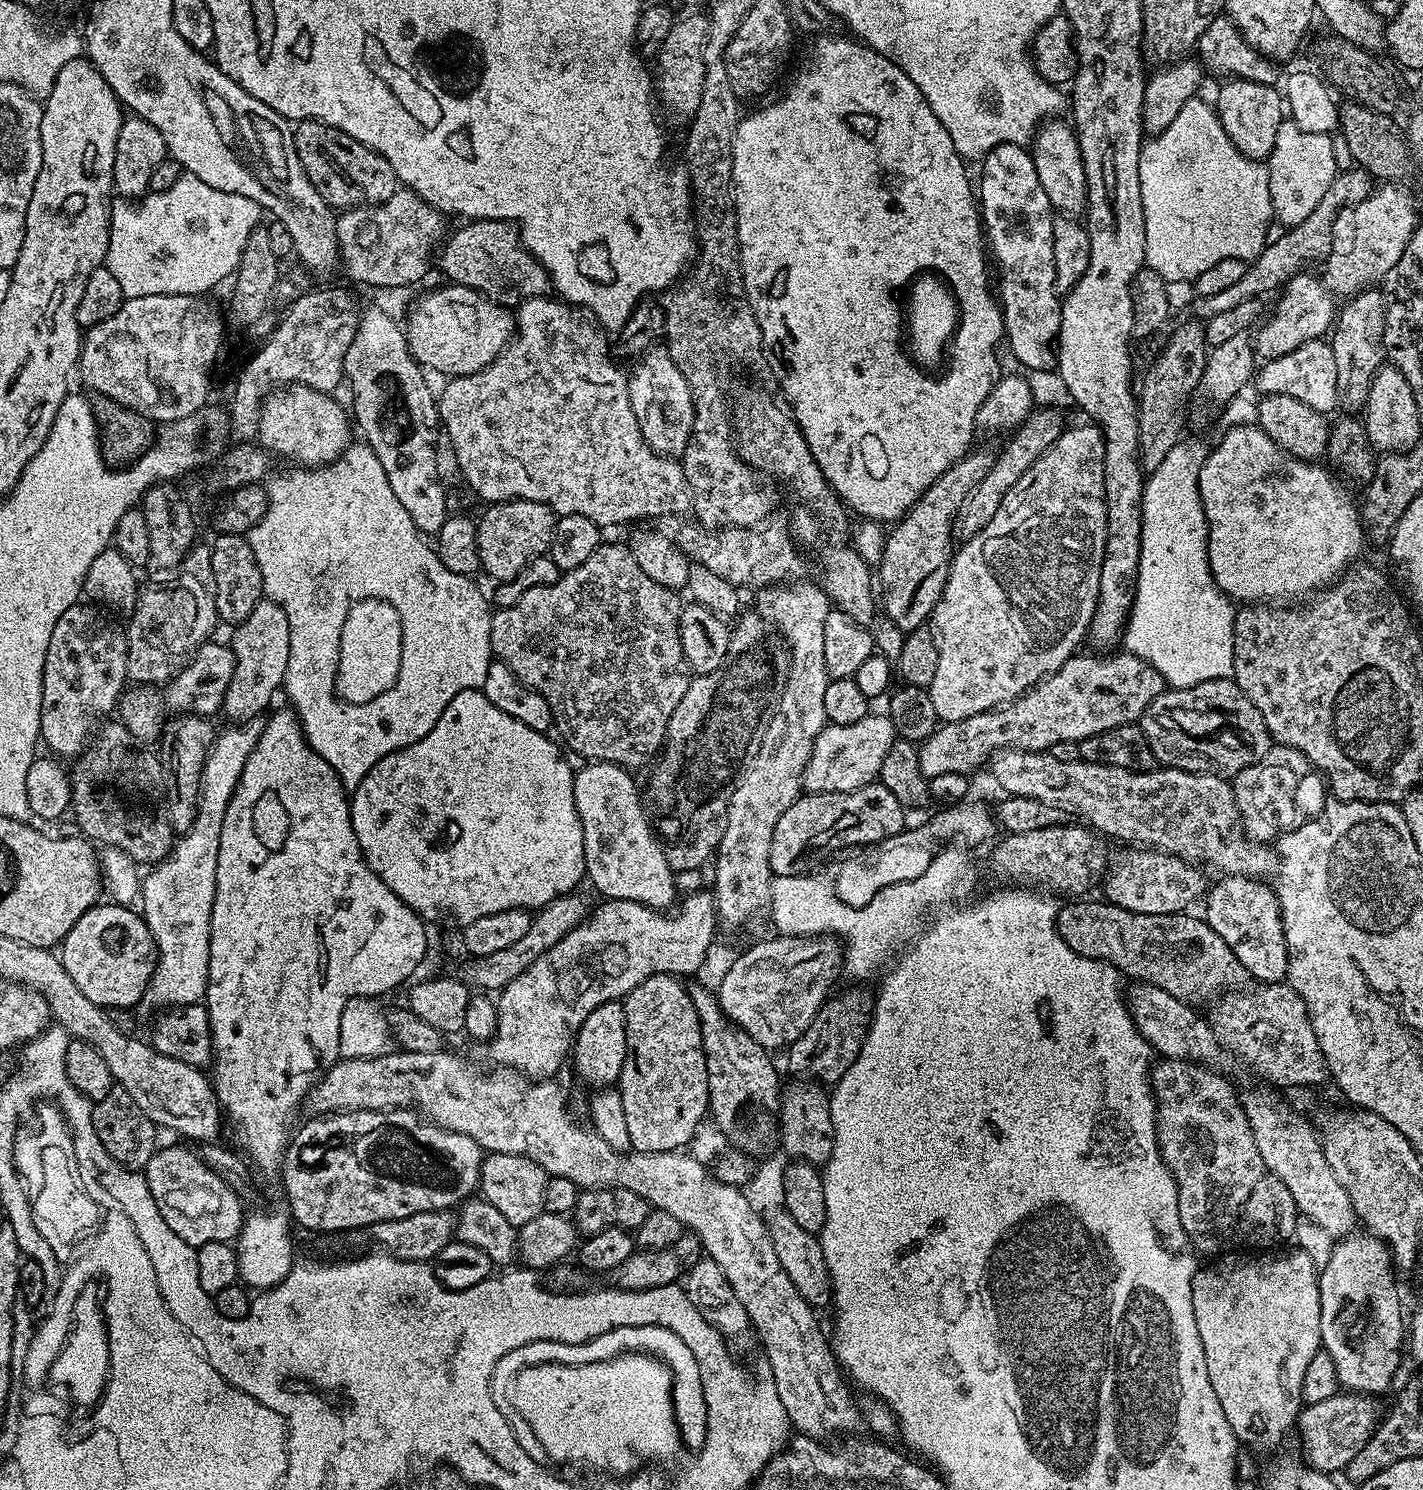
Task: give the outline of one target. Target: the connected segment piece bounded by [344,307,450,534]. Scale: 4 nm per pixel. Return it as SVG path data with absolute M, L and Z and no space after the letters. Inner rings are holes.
M364 308L356 327L350 350L344 355L344 375L347 383L352 383L352 408L354 424L362 435L363 443L378 454L382 470L390 482L390 490L406 506L414 526L422 534L434 534L442 530L442 522L450 515L444 488L440 485L440 468L436 465L436 432L438 436L438 400L424 381L425 369L413 358L408 349L408 338L403 327L400 328L380 308Z

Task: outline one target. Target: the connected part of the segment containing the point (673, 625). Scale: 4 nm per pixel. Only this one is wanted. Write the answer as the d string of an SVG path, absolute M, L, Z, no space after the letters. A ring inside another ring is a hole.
M608 542L601 543L598 550L594 550L594 554L590 554L590 558L586 558L586 562L582 562L582 566L574 566L574 570L565 572L560 575L558 582L554 582L550 586L534 586L530 590L526 590L526 594L522 594L522 598L518 598L518 602L514 602L514 606L509 608L496 608L492 614L492 621L490 622L490 646L492 647L492 655L495 659L500 660L506 666L510 666L510 670L516 677L522 681L528 688L533 688L538 694L542 694L542 698L546 698L546 702L552 711L552 723L564 735L563 743L573 748L580 756L585 756L583 759L588 762L603 762L606 764L618 764L621 766L633 766L632 764L640 764L647 756L655 757L661 751L664 743L664 735L668 729L670 722L670 714L674 714L674 710L678 707L678 702L682 702L682 694L686 694L688 689L688 682L690 679L689 669L684 662L684 651L682 650L682 642L680 641L680 610L682 607L682 600L679 600L677 589L667 588L658 582L654 582L654 578L650 578L646 574L646 570L642 570L642 566L638 566L638 562L634 558L631 547L620 544L608 544Z

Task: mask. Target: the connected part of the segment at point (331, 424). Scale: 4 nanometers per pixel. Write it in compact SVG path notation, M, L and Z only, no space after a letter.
M301 384L280 386L276 390L269 396L267 393L262 400L258 415L259 443L277 457L280 455L293 460L291 463L296 466L318 468L321 464L334 463L348 449L354 436L354 428L346 408L344 413L344 408L335 400L335 395L310 390L308 386Z

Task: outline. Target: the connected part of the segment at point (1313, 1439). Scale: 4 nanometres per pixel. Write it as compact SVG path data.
M1347 1390L1326 1398L1326 1402L1314 1402L1303 1407L1298 1421L1298 1433L1304 1443L1303 1459L1317 1468L1319 1472L1329 1474L1343 1473L1350 1458L1366 1446L1366 1442L1376 1433L1376 1426L1382 1419L1380 1404L1375 1395L1357 1394Z

